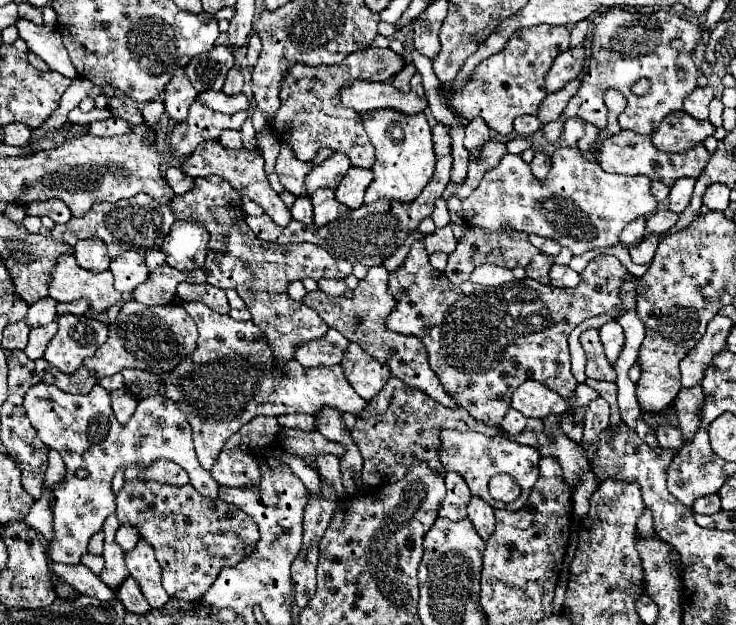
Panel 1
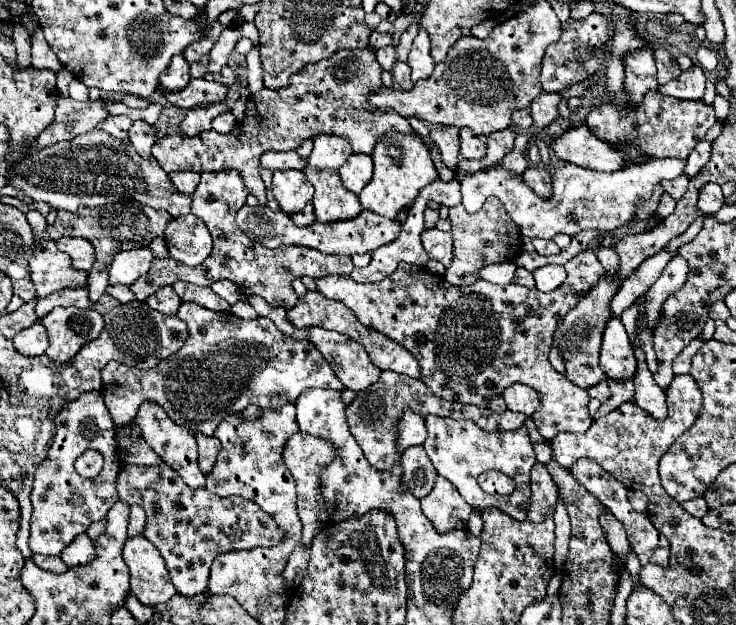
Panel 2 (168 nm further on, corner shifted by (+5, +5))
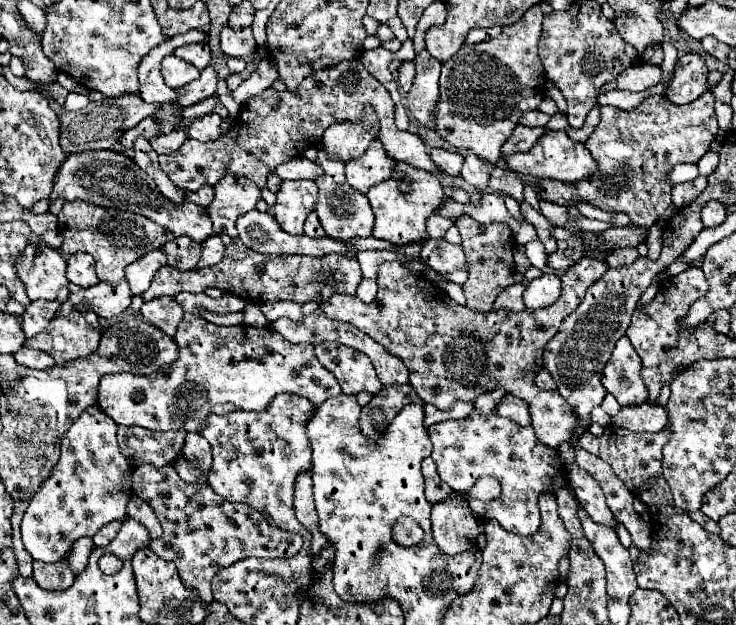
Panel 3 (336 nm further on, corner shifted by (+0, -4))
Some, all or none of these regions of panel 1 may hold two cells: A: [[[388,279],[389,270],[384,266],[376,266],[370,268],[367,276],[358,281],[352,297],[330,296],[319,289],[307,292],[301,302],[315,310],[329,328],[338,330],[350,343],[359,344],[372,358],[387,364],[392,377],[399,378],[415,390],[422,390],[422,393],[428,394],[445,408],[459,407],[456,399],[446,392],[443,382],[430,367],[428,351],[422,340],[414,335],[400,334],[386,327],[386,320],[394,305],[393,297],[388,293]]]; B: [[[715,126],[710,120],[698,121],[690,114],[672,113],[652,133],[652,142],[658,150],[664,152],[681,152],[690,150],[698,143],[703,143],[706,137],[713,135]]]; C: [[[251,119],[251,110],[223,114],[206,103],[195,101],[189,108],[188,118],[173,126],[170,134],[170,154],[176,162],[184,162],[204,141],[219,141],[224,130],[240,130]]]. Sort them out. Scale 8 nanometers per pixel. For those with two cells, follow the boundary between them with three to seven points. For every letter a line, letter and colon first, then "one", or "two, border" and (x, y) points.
A: one
B: one
C: one

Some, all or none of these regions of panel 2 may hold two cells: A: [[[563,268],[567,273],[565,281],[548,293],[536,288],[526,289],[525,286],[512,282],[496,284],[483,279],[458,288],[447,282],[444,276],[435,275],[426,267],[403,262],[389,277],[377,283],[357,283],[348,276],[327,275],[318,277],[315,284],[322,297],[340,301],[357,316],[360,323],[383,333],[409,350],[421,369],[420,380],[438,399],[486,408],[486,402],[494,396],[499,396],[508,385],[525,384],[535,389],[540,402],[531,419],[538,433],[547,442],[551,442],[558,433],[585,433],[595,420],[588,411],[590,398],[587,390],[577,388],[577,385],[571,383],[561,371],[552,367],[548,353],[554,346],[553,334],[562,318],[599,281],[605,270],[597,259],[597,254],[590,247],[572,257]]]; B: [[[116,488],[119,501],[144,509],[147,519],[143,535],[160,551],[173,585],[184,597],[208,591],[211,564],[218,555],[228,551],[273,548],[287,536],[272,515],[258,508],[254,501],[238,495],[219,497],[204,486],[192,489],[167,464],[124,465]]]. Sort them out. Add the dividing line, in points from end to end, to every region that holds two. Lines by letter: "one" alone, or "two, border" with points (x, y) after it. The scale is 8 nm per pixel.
A: one
B: one

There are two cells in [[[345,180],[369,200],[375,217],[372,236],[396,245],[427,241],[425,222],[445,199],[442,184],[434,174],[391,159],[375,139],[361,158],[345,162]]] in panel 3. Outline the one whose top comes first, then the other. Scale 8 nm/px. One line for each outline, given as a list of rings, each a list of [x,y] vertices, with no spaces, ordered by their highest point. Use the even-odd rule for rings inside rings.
[[[375,139],[361,158],[345,162],[345,180],[352,190],[366,194],[372,187],[389,180],[395,165],[395,159]]]
[[[396,161],[389,180],[365,194],[375,217],[371,235],[396,245],[427,241],[425,222],[442,205],[444,195],[442,184],[434,174],[415,168],[406,161]]]

